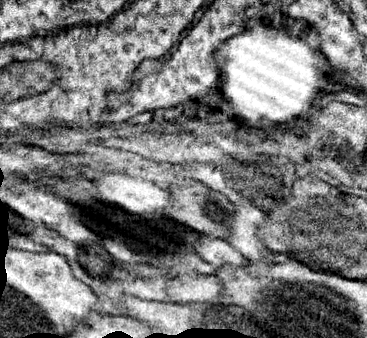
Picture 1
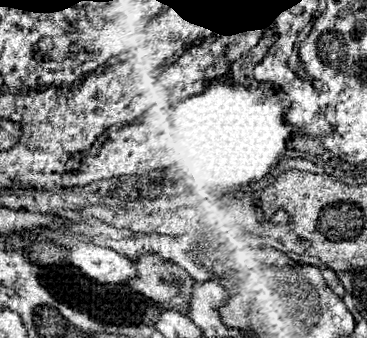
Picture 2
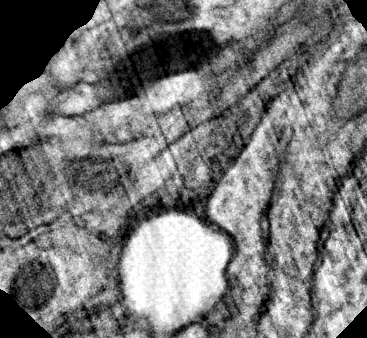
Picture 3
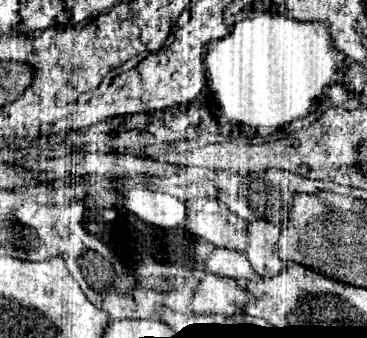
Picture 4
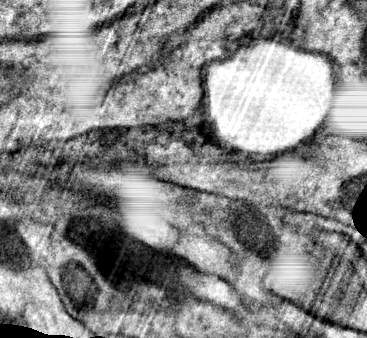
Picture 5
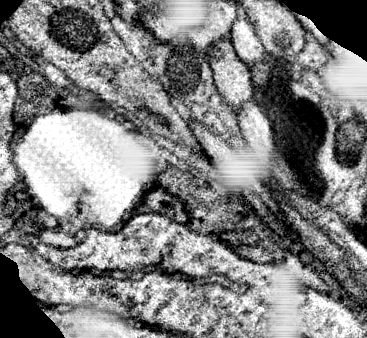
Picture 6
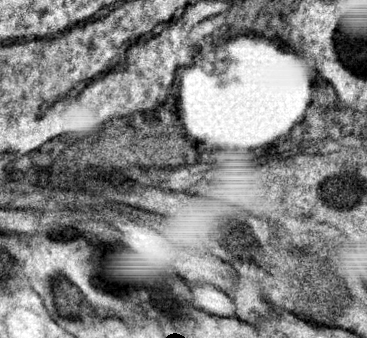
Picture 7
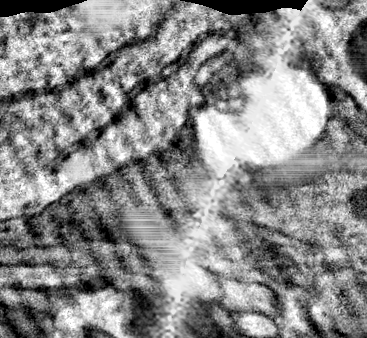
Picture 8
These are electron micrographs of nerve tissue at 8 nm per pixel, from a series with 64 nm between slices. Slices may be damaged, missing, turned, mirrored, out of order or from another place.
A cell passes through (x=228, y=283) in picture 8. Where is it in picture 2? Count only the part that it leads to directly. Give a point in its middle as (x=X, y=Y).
(x=166, y=283)

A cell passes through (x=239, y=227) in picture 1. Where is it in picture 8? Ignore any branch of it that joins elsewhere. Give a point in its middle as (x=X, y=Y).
(x=295, y=323)

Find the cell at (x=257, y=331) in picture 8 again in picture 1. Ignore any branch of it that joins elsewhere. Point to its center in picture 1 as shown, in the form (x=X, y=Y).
(x=212, y=249)

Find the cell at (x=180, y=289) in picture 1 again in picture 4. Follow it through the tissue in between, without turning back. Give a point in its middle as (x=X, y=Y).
(x=215, y=295)

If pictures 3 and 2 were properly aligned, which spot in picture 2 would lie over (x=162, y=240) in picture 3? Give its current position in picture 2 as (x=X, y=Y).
(x=217, y=161)

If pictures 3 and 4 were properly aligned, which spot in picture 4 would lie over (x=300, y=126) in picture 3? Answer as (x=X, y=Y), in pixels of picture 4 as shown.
(x=77, y=91)

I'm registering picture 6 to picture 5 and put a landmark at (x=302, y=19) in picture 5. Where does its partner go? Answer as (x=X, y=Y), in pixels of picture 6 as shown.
(x=7, y=203)

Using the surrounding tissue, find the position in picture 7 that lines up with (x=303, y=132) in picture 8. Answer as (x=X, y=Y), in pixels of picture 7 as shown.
(x=281, y=115)

